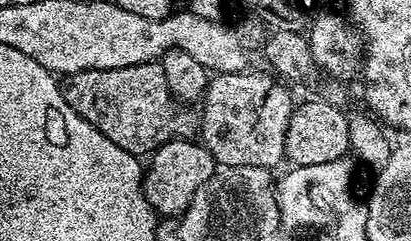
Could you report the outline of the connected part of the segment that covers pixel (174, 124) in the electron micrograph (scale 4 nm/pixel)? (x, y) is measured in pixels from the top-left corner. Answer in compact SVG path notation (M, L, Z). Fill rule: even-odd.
M155 61L133 67L77 71L62 82L61 88L65 103L69 103L81 119L97 127L105 139L113 139L121 151L129 151L140 159L160 149L166 141L190 138L197 129L196 110L194 113L191 110L194 108L177 100L165 79L162 64Z

